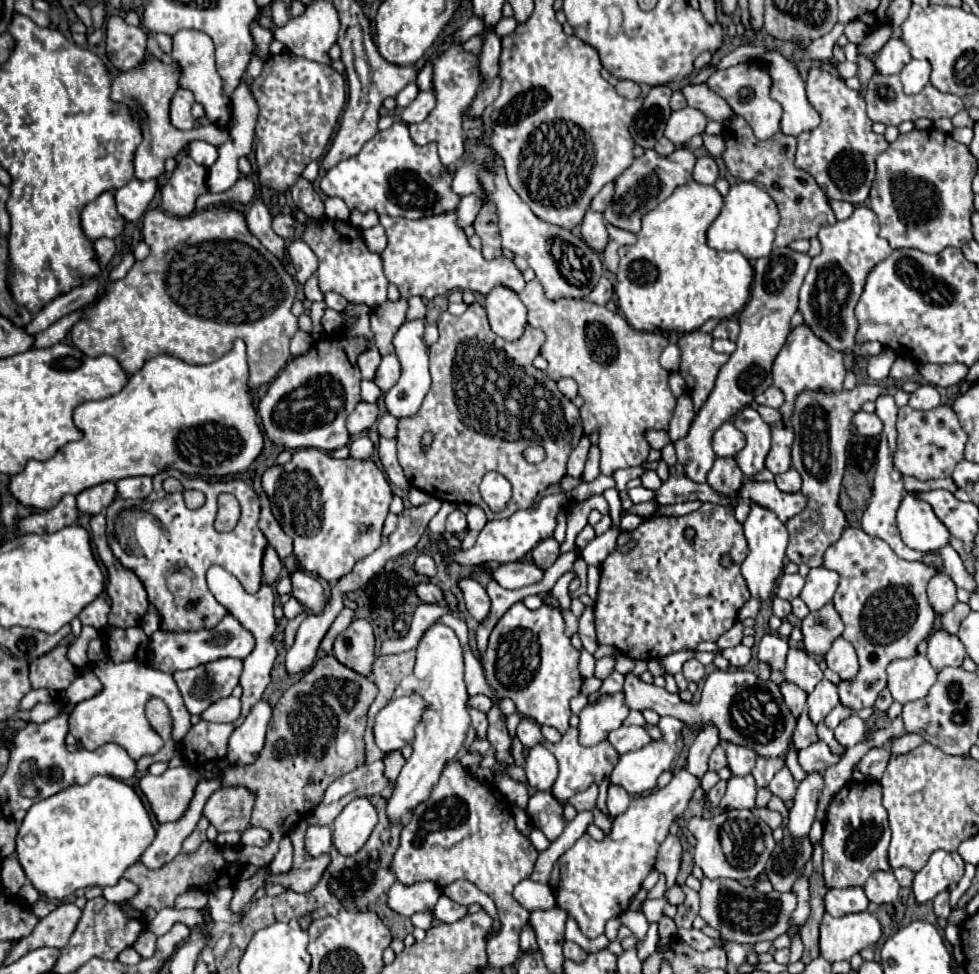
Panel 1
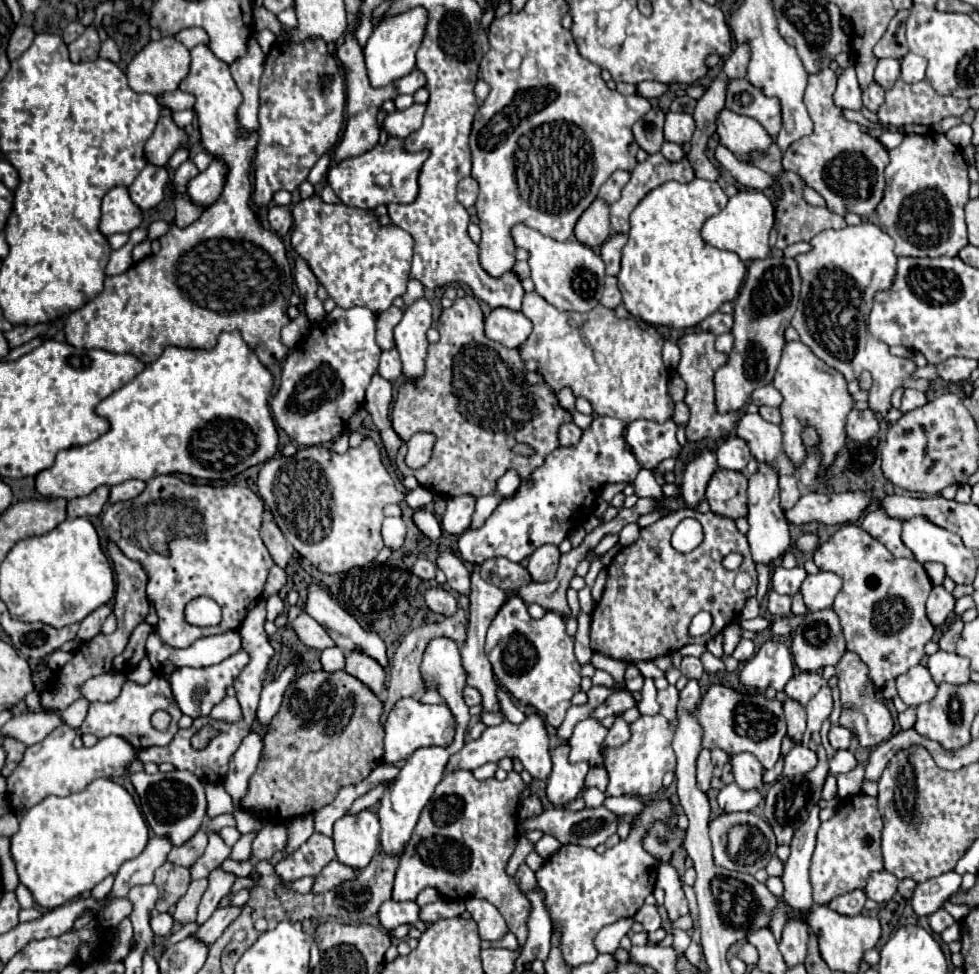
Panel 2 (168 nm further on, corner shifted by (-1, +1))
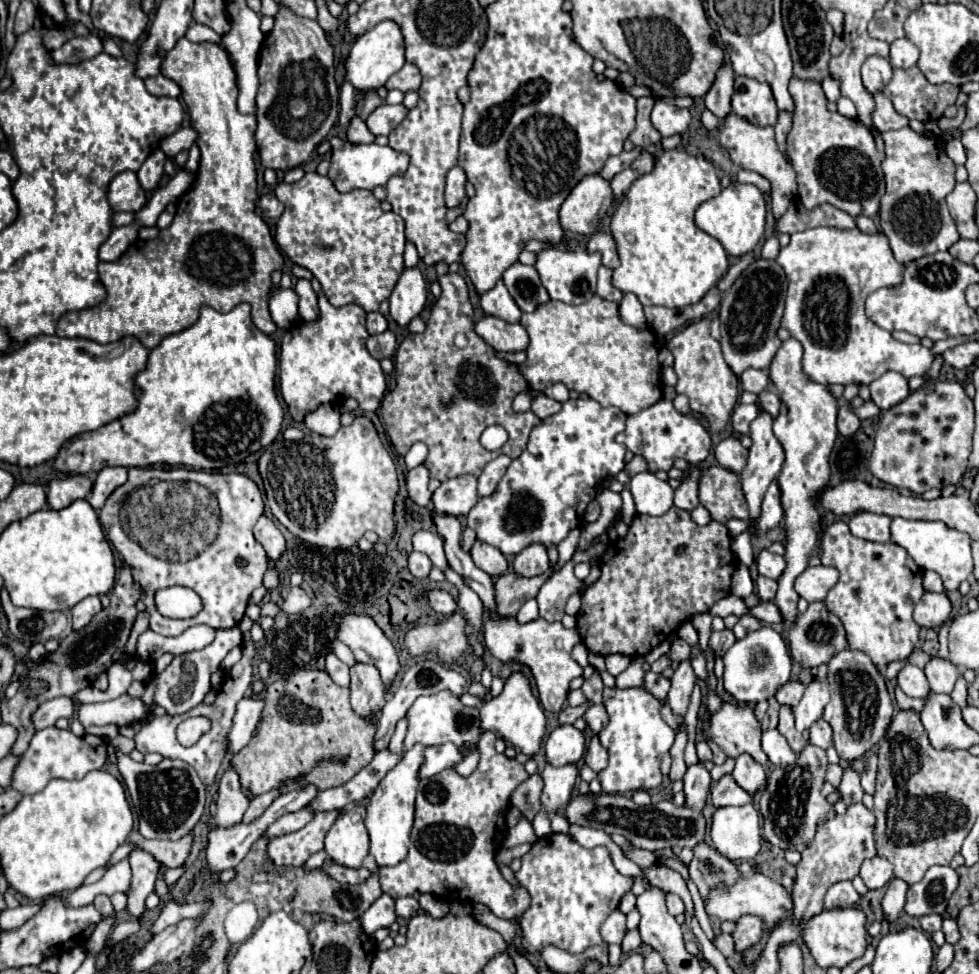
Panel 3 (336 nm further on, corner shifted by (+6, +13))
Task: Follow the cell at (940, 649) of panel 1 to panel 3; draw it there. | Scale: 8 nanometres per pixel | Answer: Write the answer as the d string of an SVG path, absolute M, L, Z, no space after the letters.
M932 658L926 664L924 672L930 682L930 690L936 694L950 694L960 676L960 670L950 660L940 660L940 658Z

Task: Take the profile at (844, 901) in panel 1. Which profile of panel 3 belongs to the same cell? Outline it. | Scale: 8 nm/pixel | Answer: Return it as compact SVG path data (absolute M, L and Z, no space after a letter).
M836 882L824 896L824 910L848 908L860 900L860 894L854 890L852 882Z

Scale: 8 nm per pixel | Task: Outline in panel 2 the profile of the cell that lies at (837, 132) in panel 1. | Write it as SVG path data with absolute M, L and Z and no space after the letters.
M823 68L823 72L809 76L805 106L815 124L815 130L811 136L797 140L795 144L791 144L791 148L785 150L783 168L797 172L809 188L817 190L825 198L831 212L837 212L841 216L845 212L869 216L883 198L883 170L889 162L887 148L877 138L863 132L857 122L845 120L843 108L833 102L835 86L837 76L831 68Z

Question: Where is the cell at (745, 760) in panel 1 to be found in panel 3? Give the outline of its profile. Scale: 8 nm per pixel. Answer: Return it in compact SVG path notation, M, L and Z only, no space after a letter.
M742 754L736 758L736 768L732 772L732 778L748 794L756 794L756 792L764 790L764 784L766 784L764 768L758 762L754 762L748 754Z

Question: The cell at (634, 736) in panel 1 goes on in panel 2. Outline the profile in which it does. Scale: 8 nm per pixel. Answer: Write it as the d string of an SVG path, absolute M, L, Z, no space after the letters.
M619 718L611 728L609 728L609 734L607 734L607 738L605 738L605 746L611 746L611 748L619 748L619 746L623 746L627 740L631 738L631 730L629 730L629 724L623 720L623 718Z

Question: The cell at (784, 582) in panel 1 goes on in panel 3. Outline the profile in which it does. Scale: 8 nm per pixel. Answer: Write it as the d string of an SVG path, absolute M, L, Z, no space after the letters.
M762 550L756 558L756 566L758 566L758 572L766 578L772 578L772 580L778 580L780 574L784 572L786 568L786 562L782 556L778 554L772 554L768 550Z

